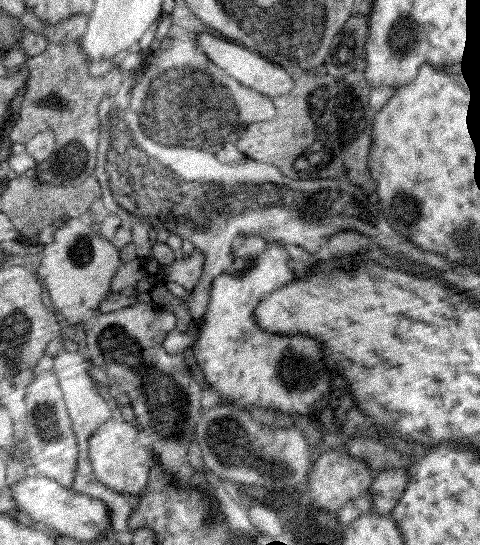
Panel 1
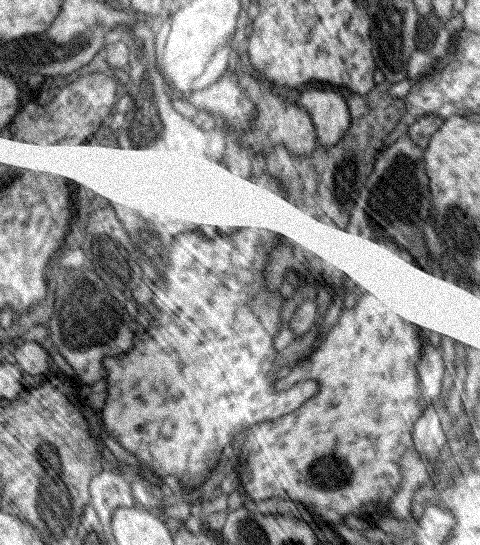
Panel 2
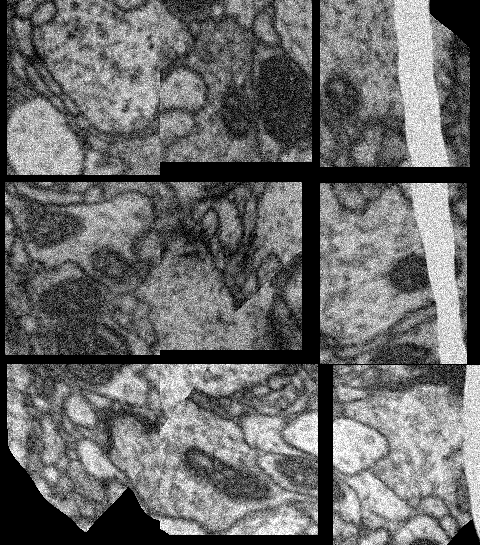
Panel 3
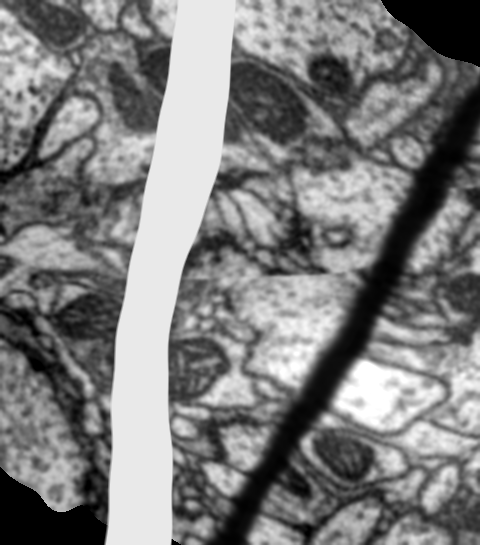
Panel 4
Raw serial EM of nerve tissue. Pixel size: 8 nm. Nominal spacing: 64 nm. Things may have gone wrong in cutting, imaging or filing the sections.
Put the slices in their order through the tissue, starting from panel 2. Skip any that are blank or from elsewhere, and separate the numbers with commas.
2, 3, 4, 1

